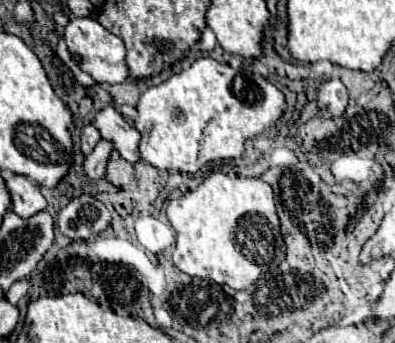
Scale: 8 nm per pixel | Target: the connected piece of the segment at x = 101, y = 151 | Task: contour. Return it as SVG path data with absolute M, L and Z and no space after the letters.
M100 140L96 144L96 148L92 150L92 154L86 156L86 162L84 162L84 170L86 170L86 176L96 180L96 178L102 178L104 172L106 172L106 164L108 164L108 158L110 158L110 152L114 150L112 142L108 140Z

